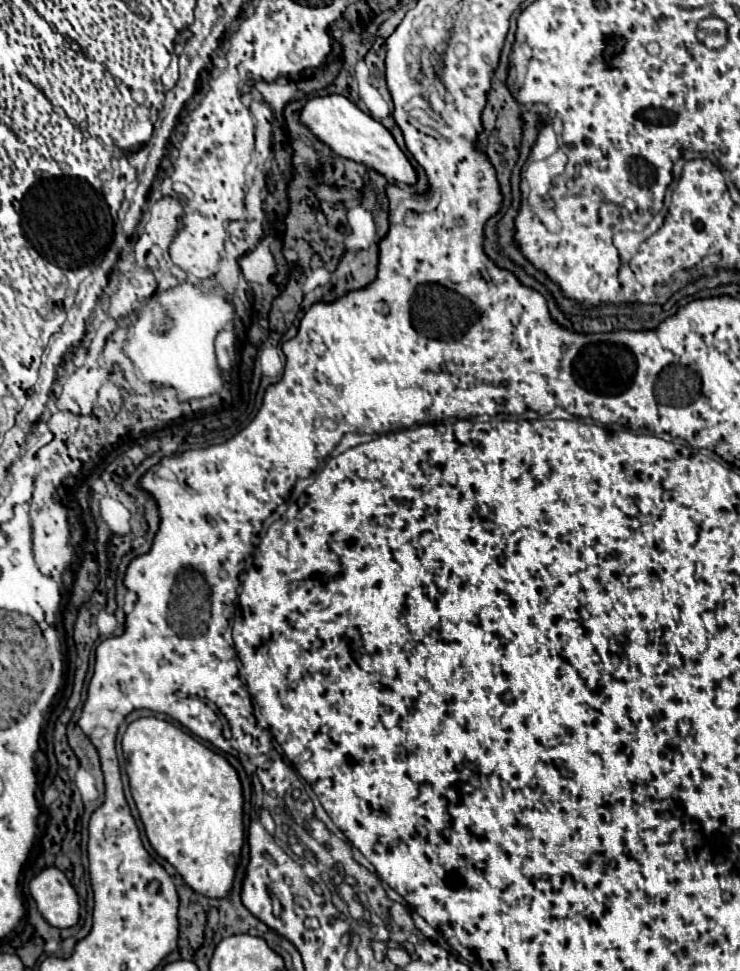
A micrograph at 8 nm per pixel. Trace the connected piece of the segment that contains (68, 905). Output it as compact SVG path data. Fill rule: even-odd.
M45 867L29 883L31 897L37 903L41 915L53 927L73 927L79 921L79 899L65 877L57 867Z

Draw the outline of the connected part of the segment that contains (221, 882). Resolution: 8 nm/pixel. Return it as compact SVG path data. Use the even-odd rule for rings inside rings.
M139 717L129 723L123 735L123 753L129 755L125 771L151 847L177 869L195 893L217 899L225 897L231 889L237 855L243 845L243 793L237 771L225 757L213 753L173 723L157 717Z

